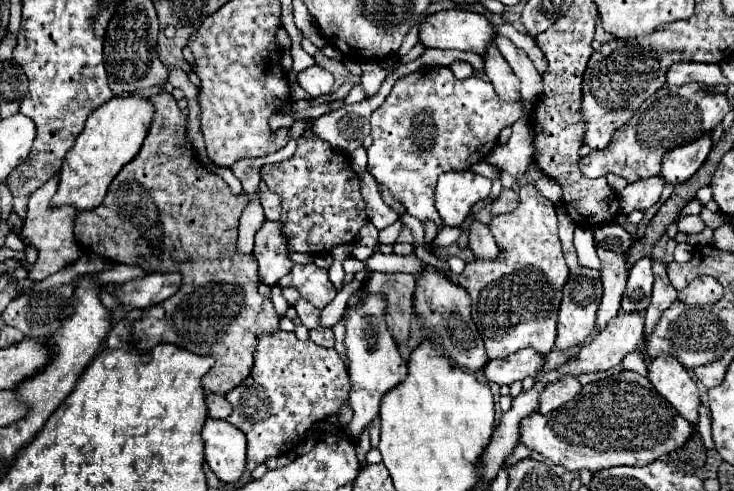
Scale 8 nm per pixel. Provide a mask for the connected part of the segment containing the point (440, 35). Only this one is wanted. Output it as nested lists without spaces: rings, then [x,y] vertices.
[[[462,9],[434,13],[420,25],[420,41],[436,49],[460,49],[482,55],[496,37],[492,23],[482,13]]]

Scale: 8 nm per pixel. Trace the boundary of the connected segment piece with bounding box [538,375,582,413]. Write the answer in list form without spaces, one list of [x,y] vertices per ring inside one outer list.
[[[564,375],[564,379],[558,379],[556,383],[550,383],[542,393],[540,393],[540,413],[550,413],[564,405],[566,401],[574,399],[580,393],[582,385],[576,377]]]

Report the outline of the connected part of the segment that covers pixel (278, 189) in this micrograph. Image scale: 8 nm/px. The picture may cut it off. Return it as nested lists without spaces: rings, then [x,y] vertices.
[[[302,135],[298,139],[296,153],[290,159],[264,165],[260,173],[268,189],[280,195],[280,221],[292,251],[312,255],[328,253],[332,245],[356,241],[360,227],[368,223],[358,173],[350,167],[348,157],[322,139],[308,139]]]

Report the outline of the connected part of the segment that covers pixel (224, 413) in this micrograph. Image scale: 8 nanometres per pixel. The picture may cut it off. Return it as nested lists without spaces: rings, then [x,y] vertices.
[[[208,393],[206,403],[208,403],[208,415],[212,419],[226,419],[232,413],[232,405],[222,395]]]

